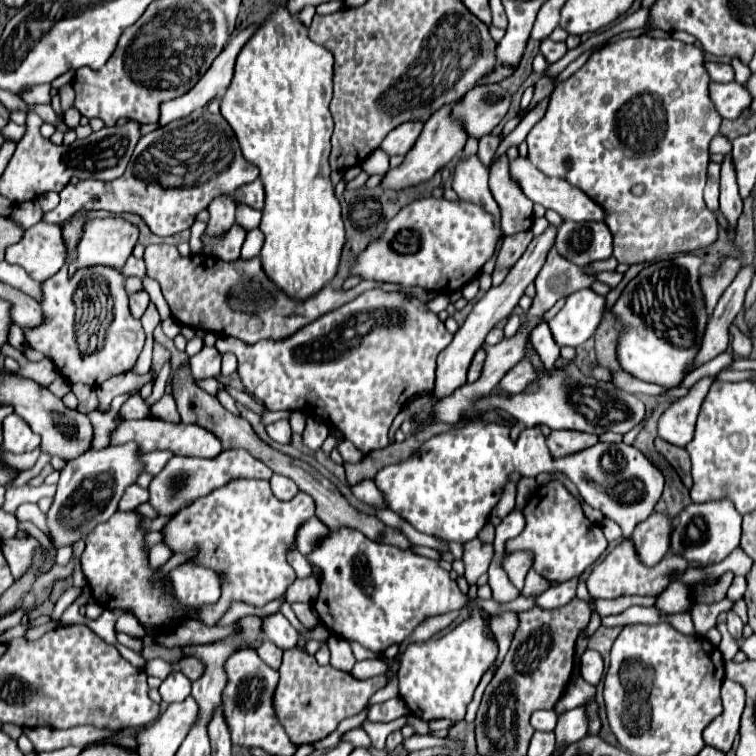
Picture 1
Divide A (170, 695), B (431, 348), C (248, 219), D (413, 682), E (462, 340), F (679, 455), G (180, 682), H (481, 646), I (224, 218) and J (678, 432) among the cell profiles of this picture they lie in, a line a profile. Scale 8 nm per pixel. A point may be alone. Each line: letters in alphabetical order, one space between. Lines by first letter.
A G
B
C
D H
E
F
I
J

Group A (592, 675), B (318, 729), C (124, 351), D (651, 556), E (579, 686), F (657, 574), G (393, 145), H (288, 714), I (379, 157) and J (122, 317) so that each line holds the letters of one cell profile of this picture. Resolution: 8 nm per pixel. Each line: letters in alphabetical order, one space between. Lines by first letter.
A
B H
C J
D
E
F
G
I

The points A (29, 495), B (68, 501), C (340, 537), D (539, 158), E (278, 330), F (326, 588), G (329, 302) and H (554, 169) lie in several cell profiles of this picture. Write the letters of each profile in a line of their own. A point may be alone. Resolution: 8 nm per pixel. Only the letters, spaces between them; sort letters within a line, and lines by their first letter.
A
B
C F
D H
E G

